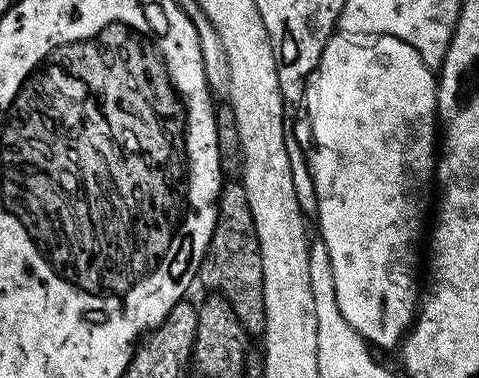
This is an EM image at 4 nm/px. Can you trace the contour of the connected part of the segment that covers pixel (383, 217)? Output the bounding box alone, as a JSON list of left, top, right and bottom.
[302,35,438,350]

